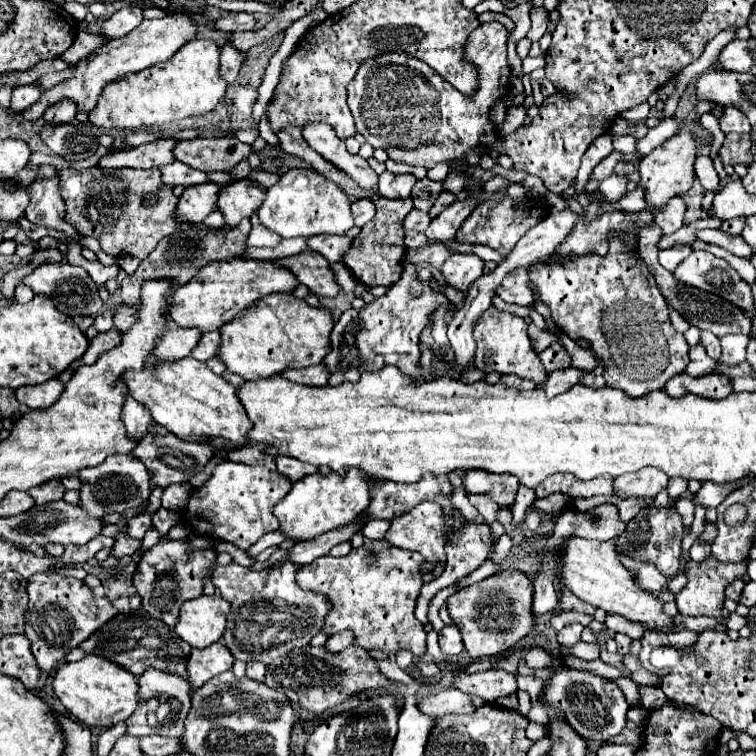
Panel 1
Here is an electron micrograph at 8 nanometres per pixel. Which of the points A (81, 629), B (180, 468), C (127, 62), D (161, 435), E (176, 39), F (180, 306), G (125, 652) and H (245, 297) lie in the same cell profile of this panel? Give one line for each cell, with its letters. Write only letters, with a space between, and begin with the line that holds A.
A
B D
C E
F H
G

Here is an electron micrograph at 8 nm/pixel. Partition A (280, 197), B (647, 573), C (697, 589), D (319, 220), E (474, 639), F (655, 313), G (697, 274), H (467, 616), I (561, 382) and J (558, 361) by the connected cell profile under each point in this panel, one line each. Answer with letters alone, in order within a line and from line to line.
A D
B
C
E H
F
G
I
J

